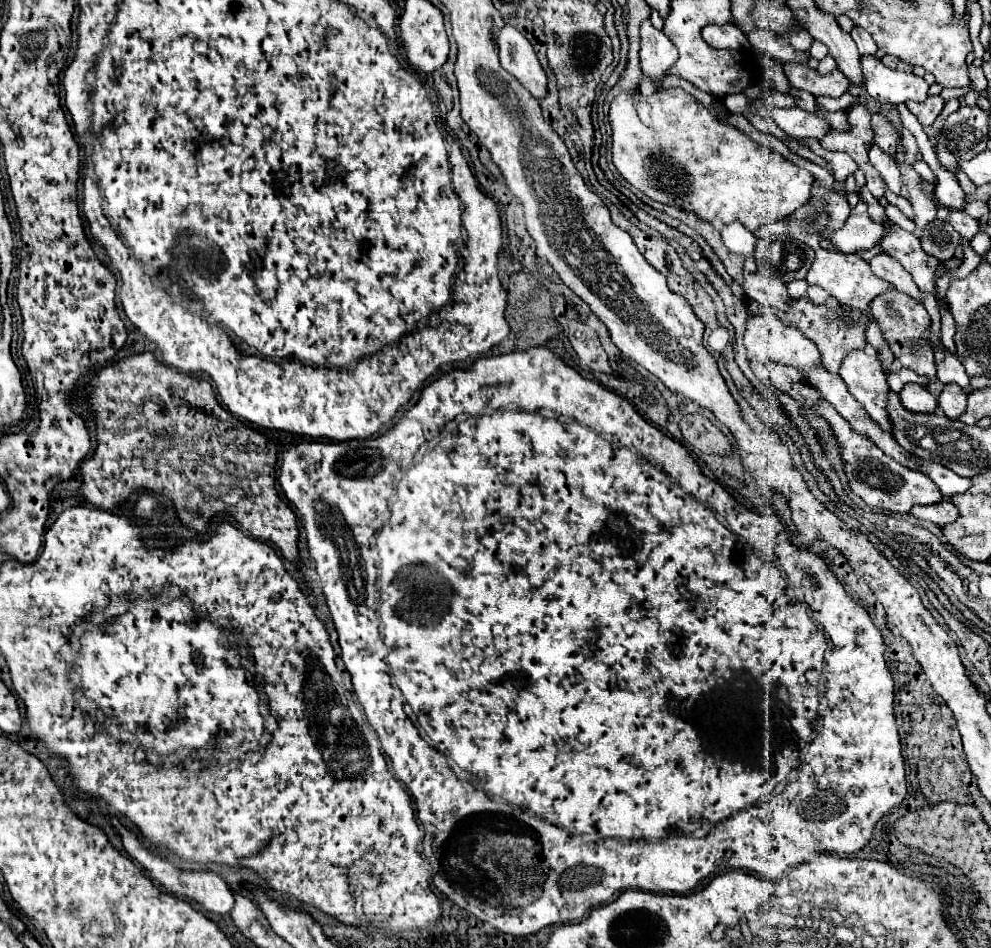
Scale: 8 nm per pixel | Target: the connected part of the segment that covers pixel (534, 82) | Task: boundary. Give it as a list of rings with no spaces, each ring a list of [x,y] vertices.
[[[511,25],[503,27],[497,35],[501,67],[511,73],[535,97],[547,95],[547,75],[531,47],[531,43]]]

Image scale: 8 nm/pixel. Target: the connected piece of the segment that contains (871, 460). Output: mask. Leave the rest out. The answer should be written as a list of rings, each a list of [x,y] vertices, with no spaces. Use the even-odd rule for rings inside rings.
[[[827,401],[817,403],[817,413],[821,417],[825,417],[835,431],[835,437],[841,445],[841,457],[845,461],[845,473],[847,473],[853,493],[859,495],[869,507],[907,513],[913,505],[933,505],[943,499],[941,489],[937,489],[937,485],[933,485],[933,481],[929,481],[929,477],[925,477],[919,471],[911,471],[911,469],[899,465],[897,461],[893,461],[889,455],[881,453],[881,449],[873,441],[869,441],[865,435],[853,431],[851,425]]]

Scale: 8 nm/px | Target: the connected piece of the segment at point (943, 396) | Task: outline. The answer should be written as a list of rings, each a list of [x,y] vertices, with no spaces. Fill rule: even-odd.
[[[949,383],[943,387],[943,391],[939,393],[939,409],[949,417],[949,419],[959,419],[965,409],[967,409],[967,393],[955,385]]]

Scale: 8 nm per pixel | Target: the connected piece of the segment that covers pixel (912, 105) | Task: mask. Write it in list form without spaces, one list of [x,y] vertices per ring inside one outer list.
[[[929,95],[929,97],[927,97],[925,101],[921,101],[921,103],[915,103],[915,101],[909,101],[909,103],[907,103],[909,111],[919,119],[919,123],[921,123],[923,127],[931,125],[931,123],[937,119],[937,115],[941,113],[943,105],[945,105],[945,101],[943,101],[941,95]]]

